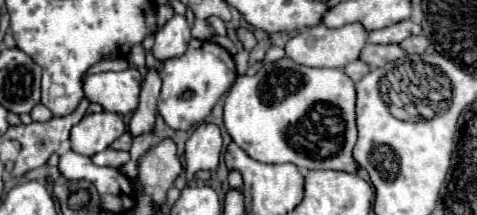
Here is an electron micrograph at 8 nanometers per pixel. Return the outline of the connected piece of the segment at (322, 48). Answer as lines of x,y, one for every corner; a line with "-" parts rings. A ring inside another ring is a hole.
357,23
339,27
339,29
327,29
325,25
317,25
317,27
303,29
301,33
293,35
285,45
285,55
291,57
291,61
305,65
305,67
341,69
359,57
359,51
363,49
365,41
367,41
367,31

